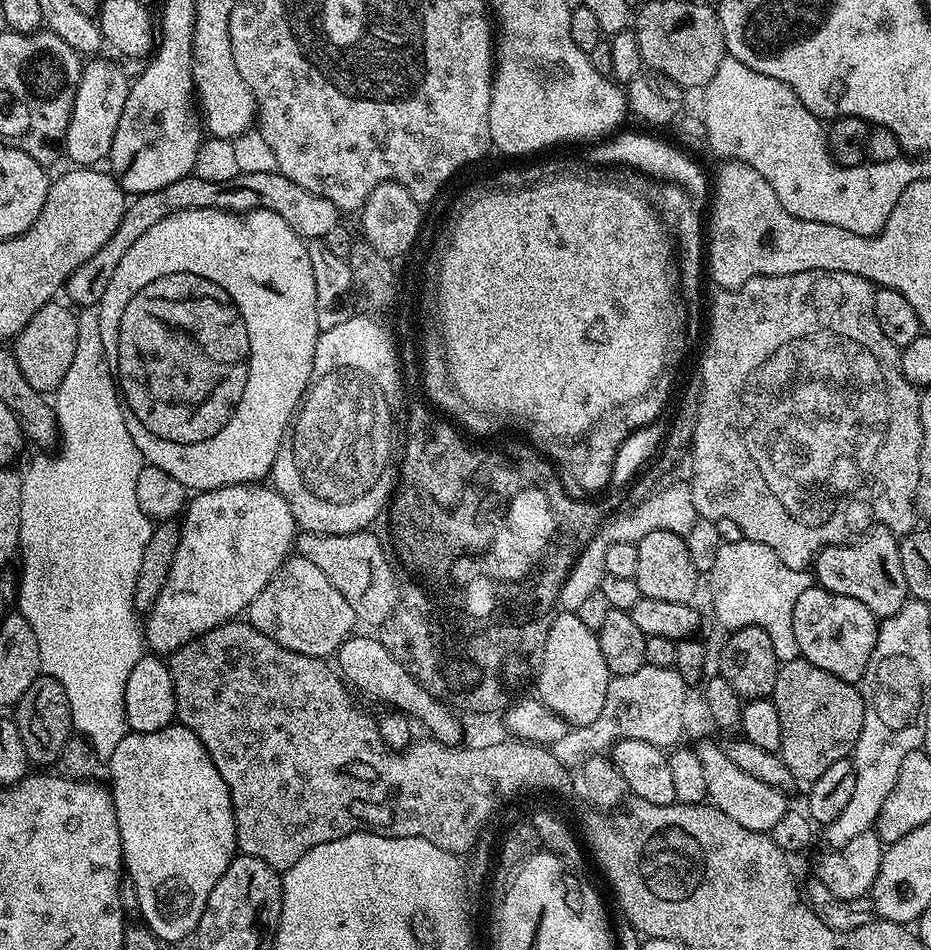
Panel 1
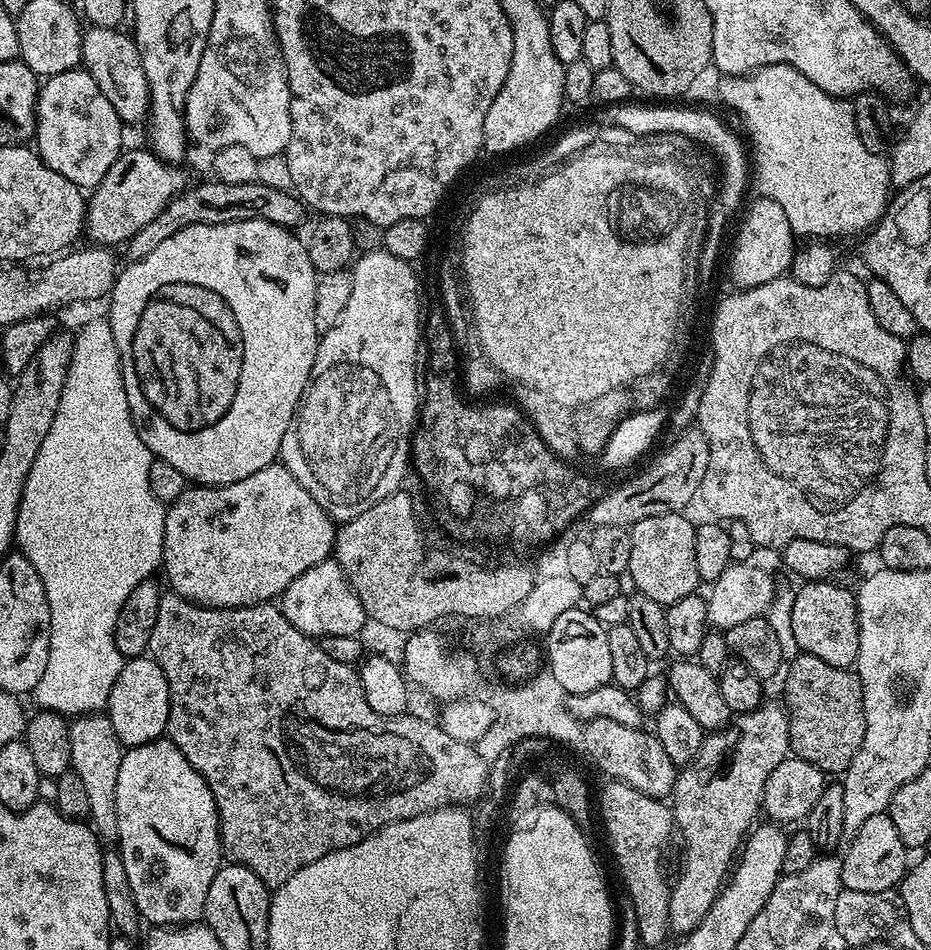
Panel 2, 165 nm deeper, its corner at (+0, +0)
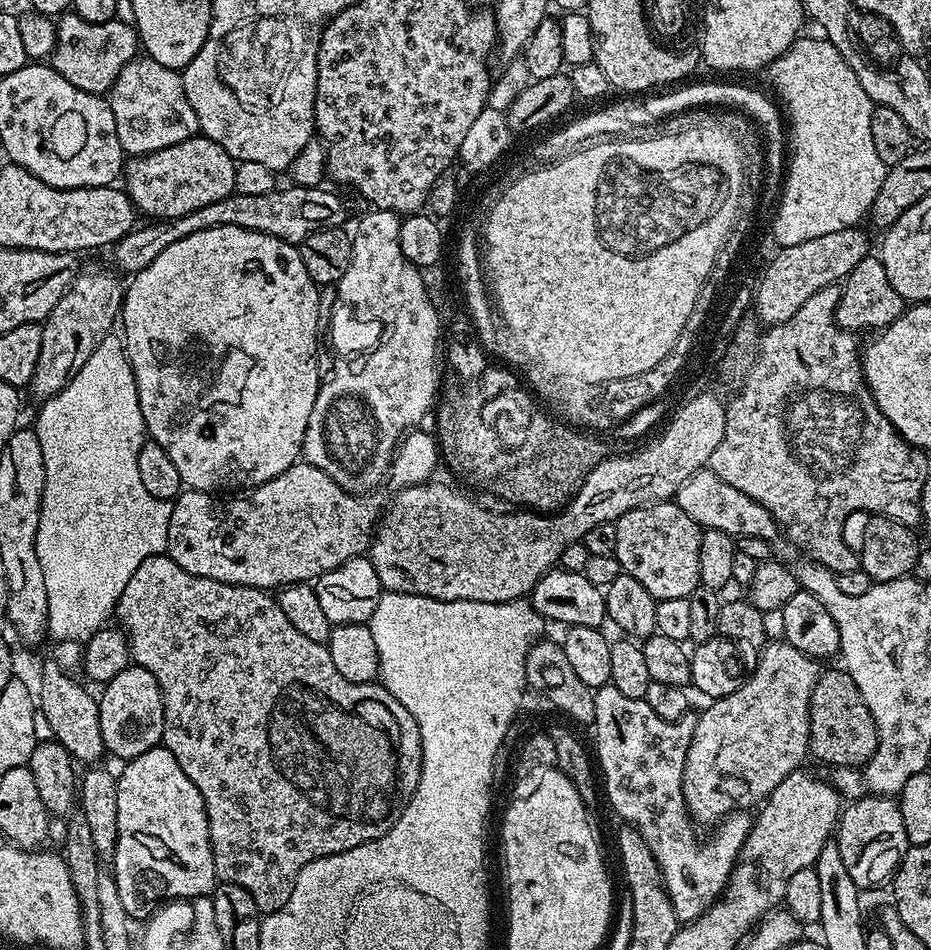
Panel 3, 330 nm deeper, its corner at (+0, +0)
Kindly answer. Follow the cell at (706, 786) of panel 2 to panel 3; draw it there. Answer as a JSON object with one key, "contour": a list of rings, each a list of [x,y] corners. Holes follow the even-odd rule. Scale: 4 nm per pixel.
{"contour":[[[783,639],[765,643],[758,656],[760,661],[756,669],[747,673],[734,694],[713,699],[709,703],[712,705],[696,716],[694,738],[686,756],[682,778],[682,794],[689,816],[701,825],[712,826],[733,812],[755,809],[768,799],[782,778],[797,771],[803,765],[800,763],[809,759],[810,700],[822,671],[821,665],[816,665],[819,664],[817,657],[802,654],[802,650],[790,646]]]}

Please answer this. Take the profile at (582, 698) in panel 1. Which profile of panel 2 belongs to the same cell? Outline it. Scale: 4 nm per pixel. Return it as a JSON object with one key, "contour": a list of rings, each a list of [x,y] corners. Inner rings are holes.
{"contour":[[[580,606],[566,610],[566,614],[560,615],[554,626],[549,627],[546,639],[547,667],[568,696],[590,694],[590,690],[612,683],[608,628],[591,611],[583,610],[588,611]]]}

